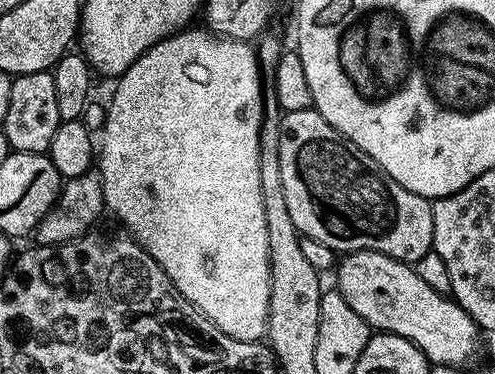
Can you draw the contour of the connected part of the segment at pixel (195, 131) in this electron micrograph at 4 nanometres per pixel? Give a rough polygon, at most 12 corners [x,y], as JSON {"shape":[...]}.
{"shape":[[252,42],[116,80],[105,206],[227,337],[269,326]]}

